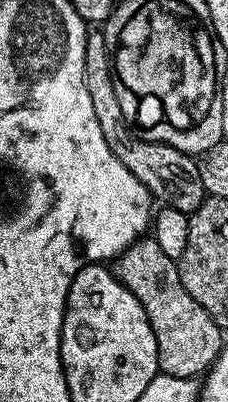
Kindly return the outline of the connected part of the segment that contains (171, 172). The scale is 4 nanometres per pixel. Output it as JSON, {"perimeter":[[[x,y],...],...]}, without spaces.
{"perimeter":[[[94,30],[84,40],[82,54],[82,78],[88,86],[88,94],[92,98],[92,110],[96,113],[96,122],[100,122],[100,130],[104,130],[104,142],[114,151],[114,156],[128,166],[128,170],[139,182],[150,191],[155,201],[160,201],[167,208],[175,208],[184,213],[191,213],[207,199],[204,186],[200,182],[198,160],[185,152],[176,150],[167,144],[157,144],[144,140],[135,134],[122,116],[116,98],[116,80],[112,75],[112,53],[106,44],[106,34],[102,30]]]}

